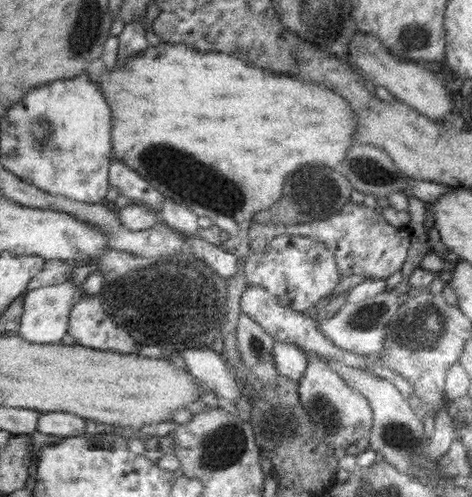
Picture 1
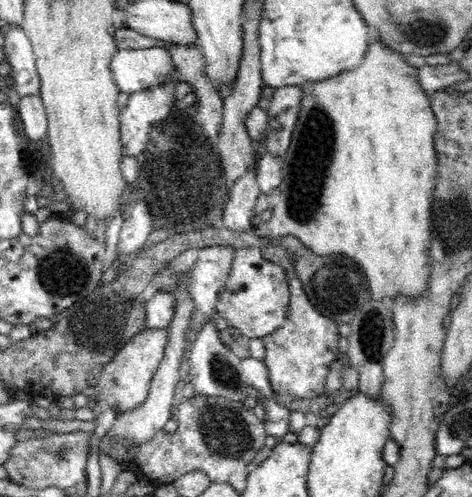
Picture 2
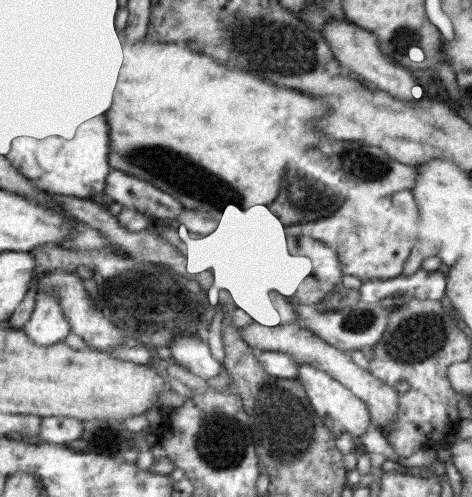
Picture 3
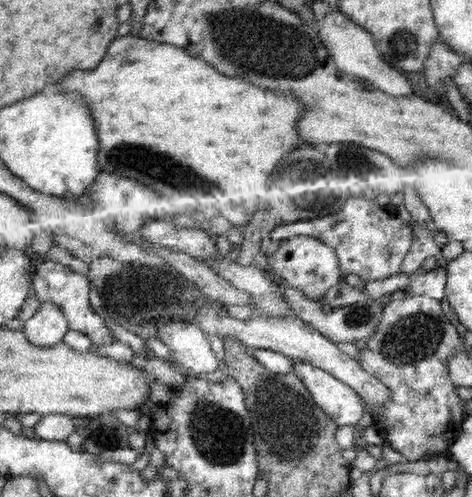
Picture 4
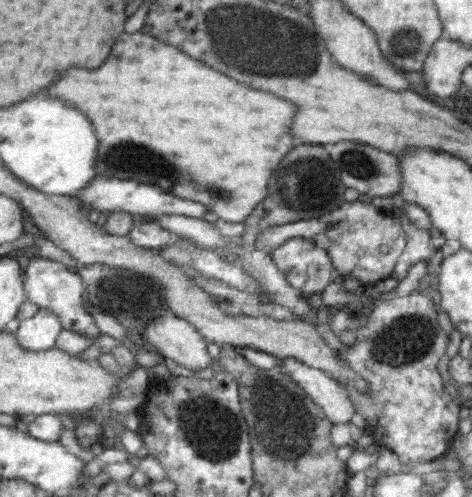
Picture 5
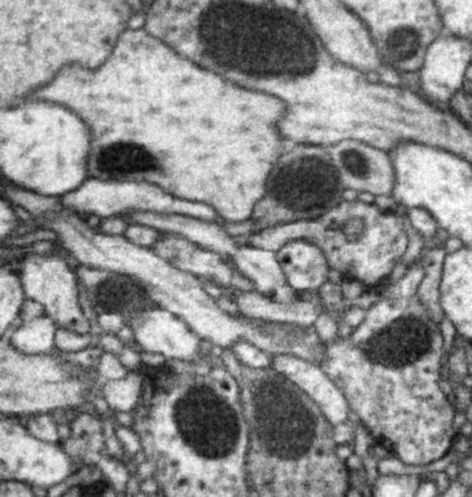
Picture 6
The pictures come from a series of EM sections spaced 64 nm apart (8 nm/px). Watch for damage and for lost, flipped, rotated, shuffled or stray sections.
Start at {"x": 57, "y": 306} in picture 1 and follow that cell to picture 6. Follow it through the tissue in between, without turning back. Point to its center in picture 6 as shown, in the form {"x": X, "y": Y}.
{"x": 35, "y": 336}

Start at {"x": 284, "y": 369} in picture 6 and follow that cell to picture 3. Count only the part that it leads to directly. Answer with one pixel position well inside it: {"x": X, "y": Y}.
{"x": 342, "y": 412}

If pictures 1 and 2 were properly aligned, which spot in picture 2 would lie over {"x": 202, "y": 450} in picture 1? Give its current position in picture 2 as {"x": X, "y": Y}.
{"x": 54, "y": 257}

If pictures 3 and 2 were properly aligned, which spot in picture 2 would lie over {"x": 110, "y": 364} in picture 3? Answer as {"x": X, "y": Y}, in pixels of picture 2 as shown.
{"x": 109, "y": 141}

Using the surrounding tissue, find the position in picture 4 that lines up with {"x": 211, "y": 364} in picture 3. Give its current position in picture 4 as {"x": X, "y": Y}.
{"x": 212, "y": 361}

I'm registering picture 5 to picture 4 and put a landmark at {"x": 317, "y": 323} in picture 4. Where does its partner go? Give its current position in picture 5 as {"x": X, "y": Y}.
{"x": 313, "y": 324}

